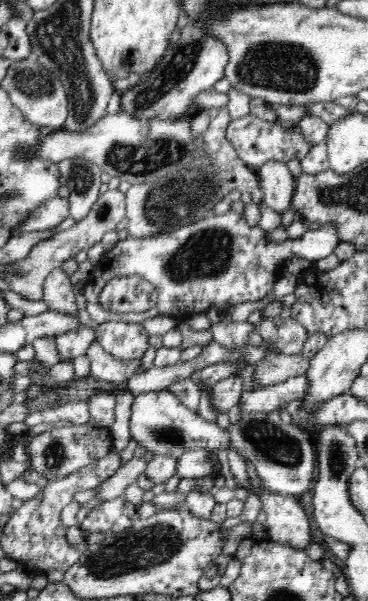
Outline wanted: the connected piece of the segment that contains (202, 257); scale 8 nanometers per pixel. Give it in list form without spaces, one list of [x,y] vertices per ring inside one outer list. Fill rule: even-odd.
[[[234,210],[221,215],[204,218],[192,225],[181,226],[180,229],[168,231],[154,236],[137,238],[128,235],[124,240],[116,243],[116,246],[106,251],[101,260],[93,266],[91,274],[84,287],[84,297],[86,298],[86,309],[91,319],[96,323],[106,323],[111,321],[123,321],[124,323],[140,323],[150,317],[168,316],[177,321],[188,319],[194,314],[208,311],[216,307],[221,314],[226,313],[227,309],[236,304],[246,301],[260,301],[273,291],[274,285],[280,279],[280,275],[286,270],[286,263],[294,256],[302,254],[310,261],[322,259],[334,254],[336,245],[340,243],[338,228],[336,224],[324,224],[316,230],[308,230],[306,235],[298,241],[288,238],[283,243],[266,242],[266,231],[259,225],[250,226],[246,222],[244,215],[240,215]],[[124,276],[140,276],[150,284],[158,293],[158,301],[152,309],[144,313],[114,313],[104,309],[99,304],[100,291],[112,279]]]

